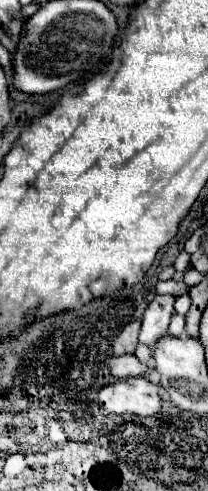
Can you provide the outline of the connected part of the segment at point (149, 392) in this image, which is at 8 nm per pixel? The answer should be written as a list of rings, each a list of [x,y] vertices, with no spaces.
[[[144,376],[124,378],[102,386],[98,402],[110,414],[156,416],[160,410],[158,386],[148,382]]]

